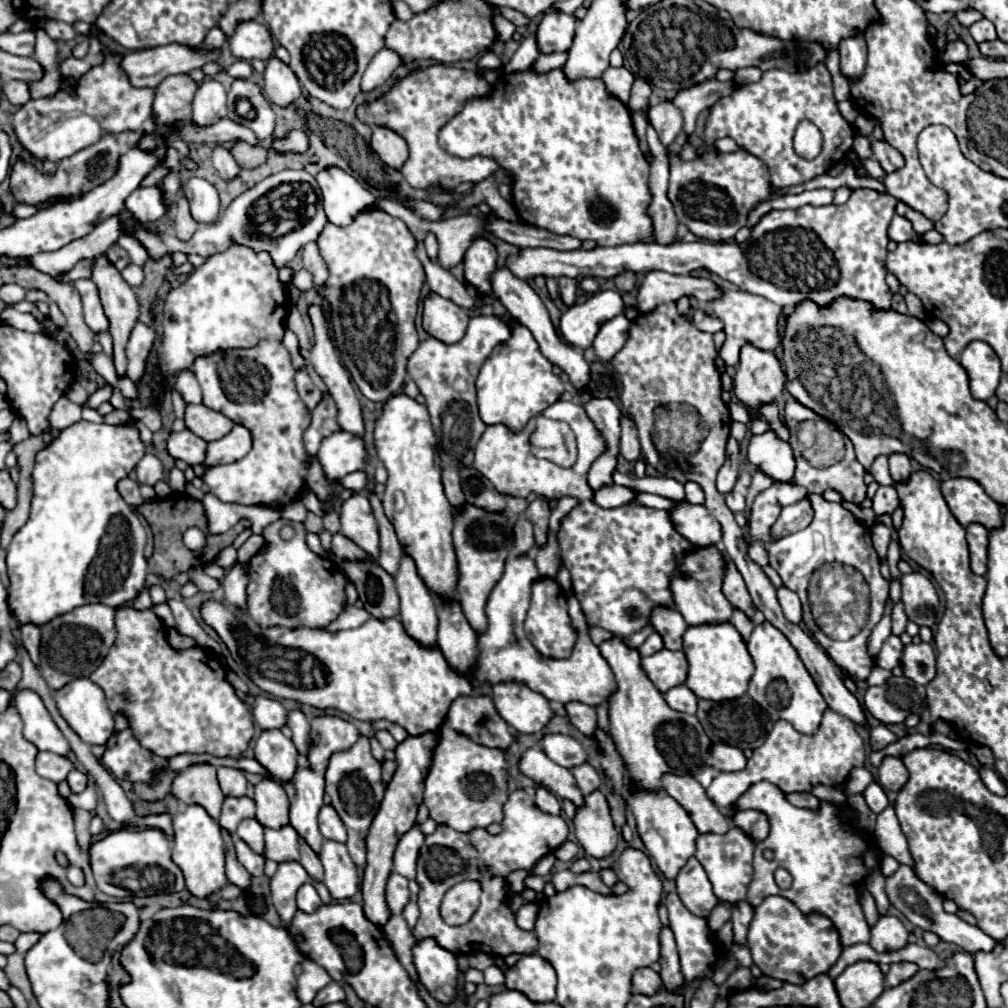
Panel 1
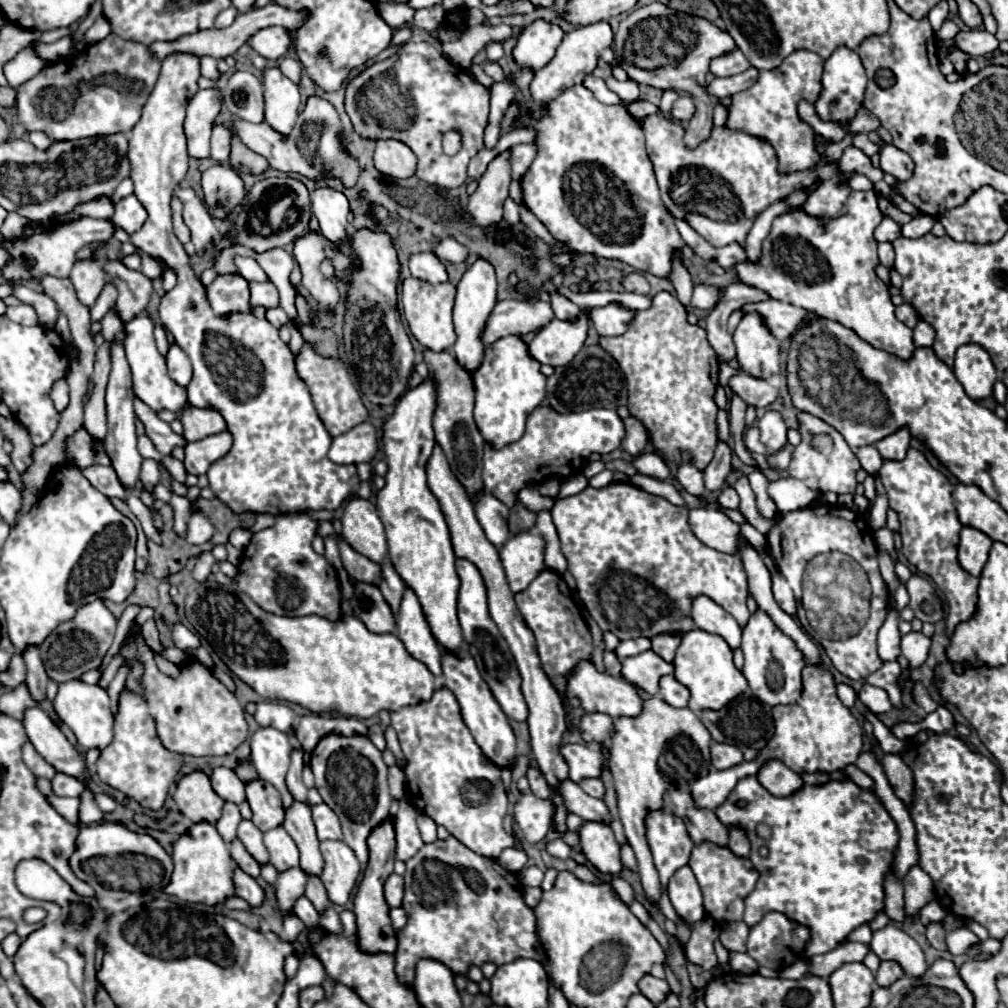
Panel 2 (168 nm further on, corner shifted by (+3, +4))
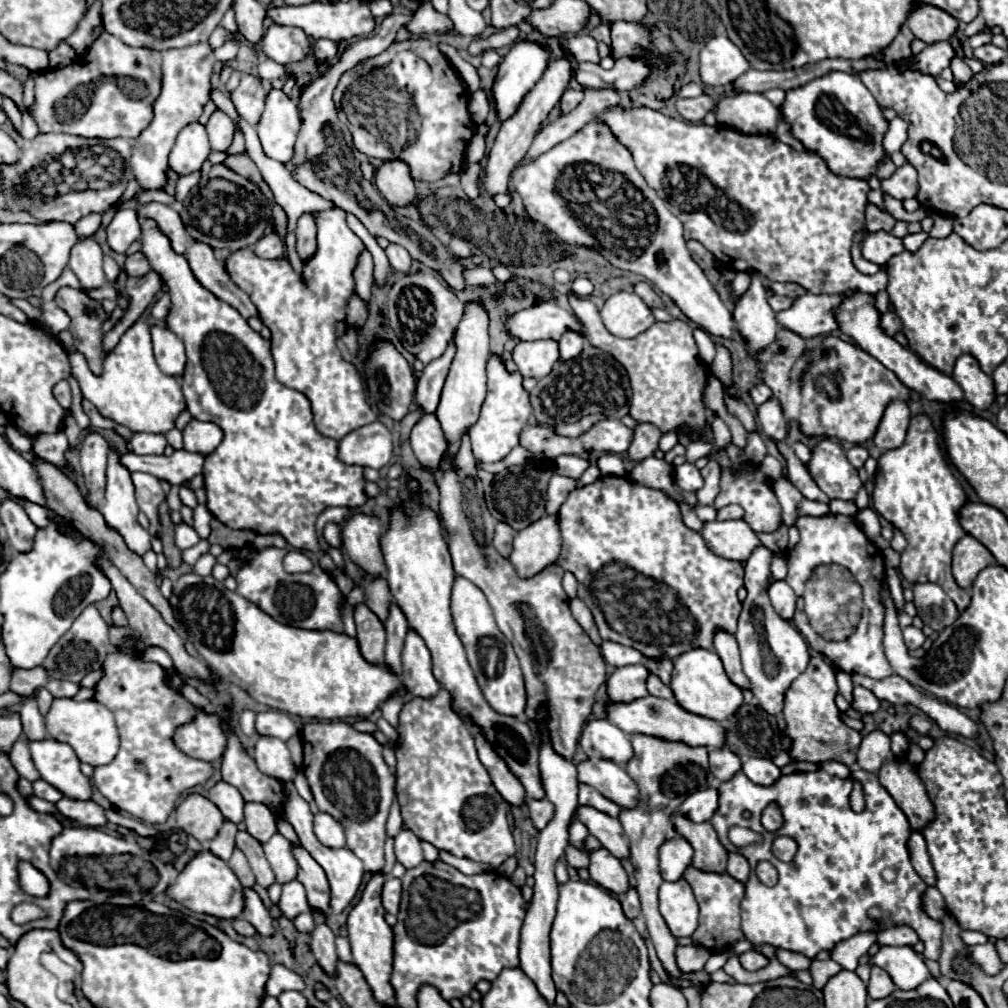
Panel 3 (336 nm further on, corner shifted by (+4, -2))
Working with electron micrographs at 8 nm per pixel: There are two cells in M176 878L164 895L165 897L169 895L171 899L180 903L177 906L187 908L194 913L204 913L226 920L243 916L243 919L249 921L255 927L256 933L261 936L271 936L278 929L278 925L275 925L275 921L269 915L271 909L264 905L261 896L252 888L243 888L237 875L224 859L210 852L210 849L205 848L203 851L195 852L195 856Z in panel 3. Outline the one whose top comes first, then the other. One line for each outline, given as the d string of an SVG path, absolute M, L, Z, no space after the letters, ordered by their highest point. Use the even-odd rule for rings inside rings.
M205 848L203 851L195 852L195 856L176 878L164 895L165 897L169 895L171 899L180 903L177 906L187 908L194 913L204 913L226 920L242 916L245 908L243 885L224 859L210 852L210 849Z
M243 888L243 895L245 904L242 911L243 919L249 921L255 927L256 933L261 936L273 935L278 925L275 925L275 921L269 915L269 912L272 912L271 909L264 905L261 896L252 888Z

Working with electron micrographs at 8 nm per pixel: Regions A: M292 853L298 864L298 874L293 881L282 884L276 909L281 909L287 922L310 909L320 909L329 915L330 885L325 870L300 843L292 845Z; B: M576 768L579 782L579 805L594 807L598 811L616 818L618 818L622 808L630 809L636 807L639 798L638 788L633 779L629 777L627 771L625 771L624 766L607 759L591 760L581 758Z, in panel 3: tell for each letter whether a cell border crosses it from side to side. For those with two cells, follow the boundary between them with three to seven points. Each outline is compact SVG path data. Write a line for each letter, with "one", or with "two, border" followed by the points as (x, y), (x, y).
A: two, border (296, 877), (305, 889), (306, 900), (310, 908)
B: two, border (579, 784), (585, 783), (592, 786), (622, 807)

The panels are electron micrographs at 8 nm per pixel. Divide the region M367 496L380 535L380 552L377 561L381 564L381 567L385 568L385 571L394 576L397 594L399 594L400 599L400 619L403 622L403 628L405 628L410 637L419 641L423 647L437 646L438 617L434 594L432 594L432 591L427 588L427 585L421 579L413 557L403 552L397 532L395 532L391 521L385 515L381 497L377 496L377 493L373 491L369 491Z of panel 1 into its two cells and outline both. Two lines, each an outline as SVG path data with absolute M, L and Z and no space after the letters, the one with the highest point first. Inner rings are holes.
M369 491L367 496L380 535L380 552L377 561L381 564L381 567L385 568L385 571L394 576L398 571L401 556L403 556L403 547L391 521L385 515L381 497L377 496L377 493L373 491Z
M403 552L394 575L403 628L423 647L437 646L438 617L434 594L421 579L413 557Z

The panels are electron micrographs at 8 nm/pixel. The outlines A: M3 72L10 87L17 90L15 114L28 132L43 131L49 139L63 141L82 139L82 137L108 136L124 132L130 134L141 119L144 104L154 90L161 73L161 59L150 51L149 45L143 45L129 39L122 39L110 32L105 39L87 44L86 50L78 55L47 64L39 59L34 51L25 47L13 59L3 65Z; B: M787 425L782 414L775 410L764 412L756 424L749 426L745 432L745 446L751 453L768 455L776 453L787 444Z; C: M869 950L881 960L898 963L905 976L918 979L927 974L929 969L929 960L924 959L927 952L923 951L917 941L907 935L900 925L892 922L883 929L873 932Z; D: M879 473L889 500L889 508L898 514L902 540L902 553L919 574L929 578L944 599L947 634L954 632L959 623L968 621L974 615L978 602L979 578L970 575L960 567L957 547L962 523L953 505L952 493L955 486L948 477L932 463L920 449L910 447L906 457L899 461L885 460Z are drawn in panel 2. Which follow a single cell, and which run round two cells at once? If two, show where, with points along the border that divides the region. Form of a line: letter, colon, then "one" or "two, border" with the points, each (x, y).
A: two, border (46, 63), (31, 77), (17, 89)
B: two, border (755, 424), (759, 439), (768, 451)
C: one
D: one

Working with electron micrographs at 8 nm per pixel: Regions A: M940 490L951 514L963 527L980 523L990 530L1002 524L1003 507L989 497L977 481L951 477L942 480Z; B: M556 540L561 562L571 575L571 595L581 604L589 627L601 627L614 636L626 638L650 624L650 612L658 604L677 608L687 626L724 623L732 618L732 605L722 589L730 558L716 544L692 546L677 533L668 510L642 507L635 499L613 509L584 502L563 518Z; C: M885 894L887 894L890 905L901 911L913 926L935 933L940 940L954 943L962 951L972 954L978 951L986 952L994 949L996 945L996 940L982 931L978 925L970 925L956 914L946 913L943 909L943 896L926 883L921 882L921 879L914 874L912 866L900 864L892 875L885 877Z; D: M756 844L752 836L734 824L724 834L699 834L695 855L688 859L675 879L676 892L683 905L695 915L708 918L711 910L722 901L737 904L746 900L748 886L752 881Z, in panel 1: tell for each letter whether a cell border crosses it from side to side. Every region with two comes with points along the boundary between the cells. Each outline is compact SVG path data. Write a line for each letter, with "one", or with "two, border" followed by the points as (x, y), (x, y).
A: one
B: two, border (691, 546), (678, 558), (677, 566), (669, 578), (668, 590), (674, 607)
C: one
D: two, border (693, 856), (704, 869), (712, 885), (712, 892), (720, 901)

